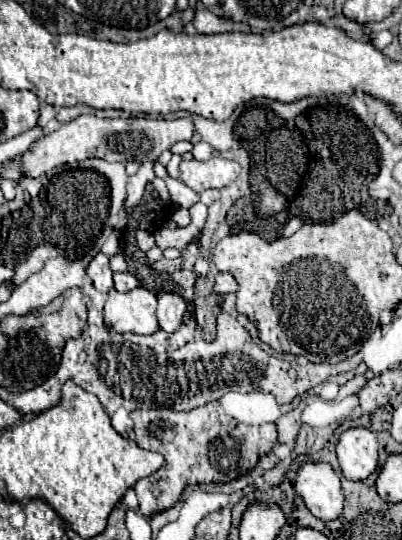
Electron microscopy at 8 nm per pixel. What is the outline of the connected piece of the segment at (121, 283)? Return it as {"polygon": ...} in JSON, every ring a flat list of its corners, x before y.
{"polygon":[[114,273,114,287,116,287,116,291,128,293,128,291,132,291,138,285,140,285,140,281,132,273]]}

